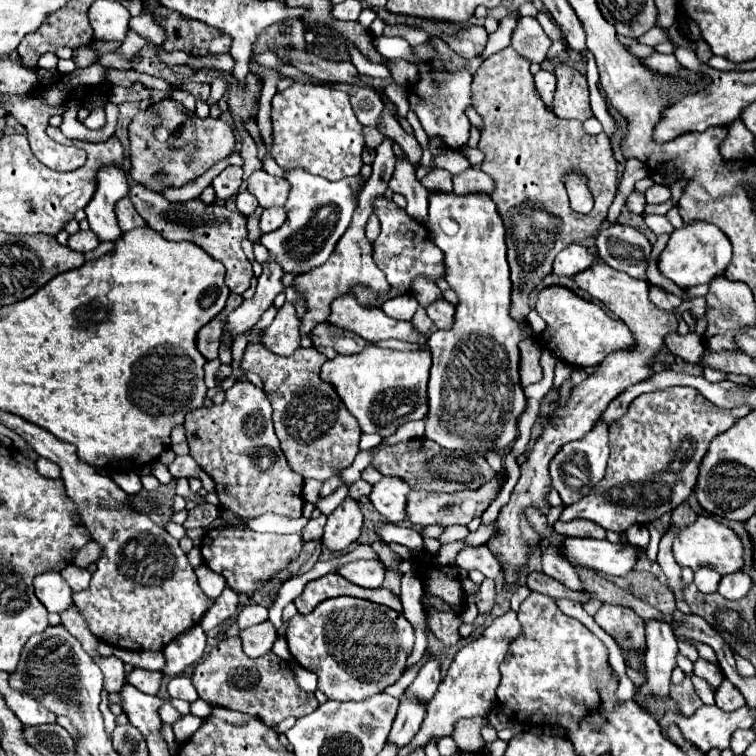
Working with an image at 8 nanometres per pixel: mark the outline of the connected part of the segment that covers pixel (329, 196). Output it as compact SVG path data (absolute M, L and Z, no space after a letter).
M288 170L286 180L292 186L288 200L284 204L286 222L278 230L262 234L260 244L272 254L274 262L284 272L306 274L322 266L334 252L336 242L346 232L352 220L364 178L356 176L356 178L342 178L338 182L328 182L326 178L308 174L304 170Z

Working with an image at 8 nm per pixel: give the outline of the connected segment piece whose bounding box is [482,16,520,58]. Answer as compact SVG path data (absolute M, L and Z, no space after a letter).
M512 16L500 20L498 30L496 30L494 34L490 34L490 38L488 38L488 44L486 44L486 50L484 50L482 58L488 58L488 56L492 56L494 52L504 50L504 48L510 44L510 38L512 38L512 32L514 32L518 20L520 20L520 18L512 18Z

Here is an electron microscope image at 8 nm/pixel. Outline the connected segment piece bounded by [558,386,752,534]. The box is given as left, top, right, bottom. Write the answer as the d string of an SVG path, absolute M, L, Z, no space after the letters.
M674 386L668 390L656 390L650 394L640 394L634 398L622 418L618 418L610 428L608 436L608 446L610 446L610 460L606 468L606 476L602 482L598 482L594 494L588 494L582 498L578 504L566 506L564 512L560 514L558 520L574 520L574 518L584 518L600 524L604 530L612 532L624 532L632 524L644 524L644 522L654 522L656 518L664 516L666 512L672 512L676 506L686 502L690 496L696 478L698 478L698 466L708 452L708 444L714 436L720 432L726 432L738 418L750 414L750 406L738 406L732 410L718 408L710 400L706 400L696 388L684 388L684 386Z

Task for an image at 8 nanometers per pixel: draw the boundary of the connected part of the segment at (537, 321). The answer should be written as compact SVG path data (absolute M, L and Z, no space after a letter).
M532 310L532 312L528 314L528 324L532 326L532 334L534 334L534 336L540 336L540 334L546 330L546 322L538 316L536 310Z

